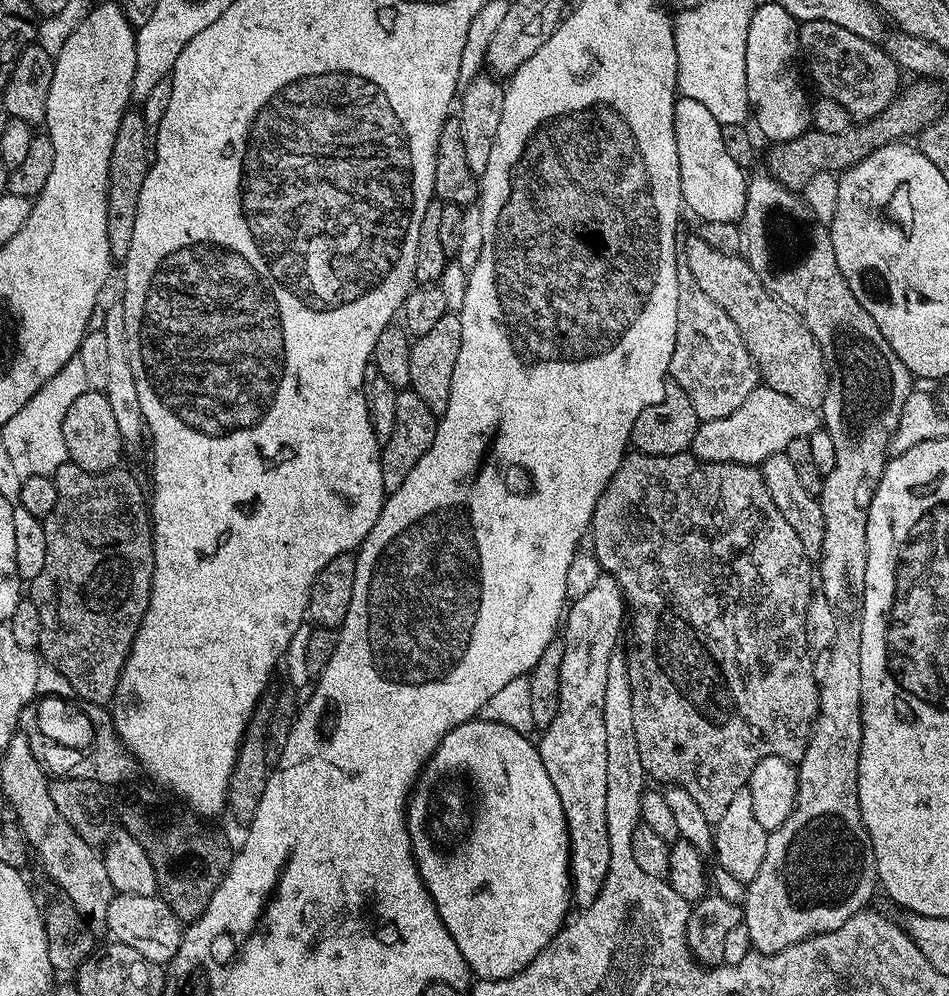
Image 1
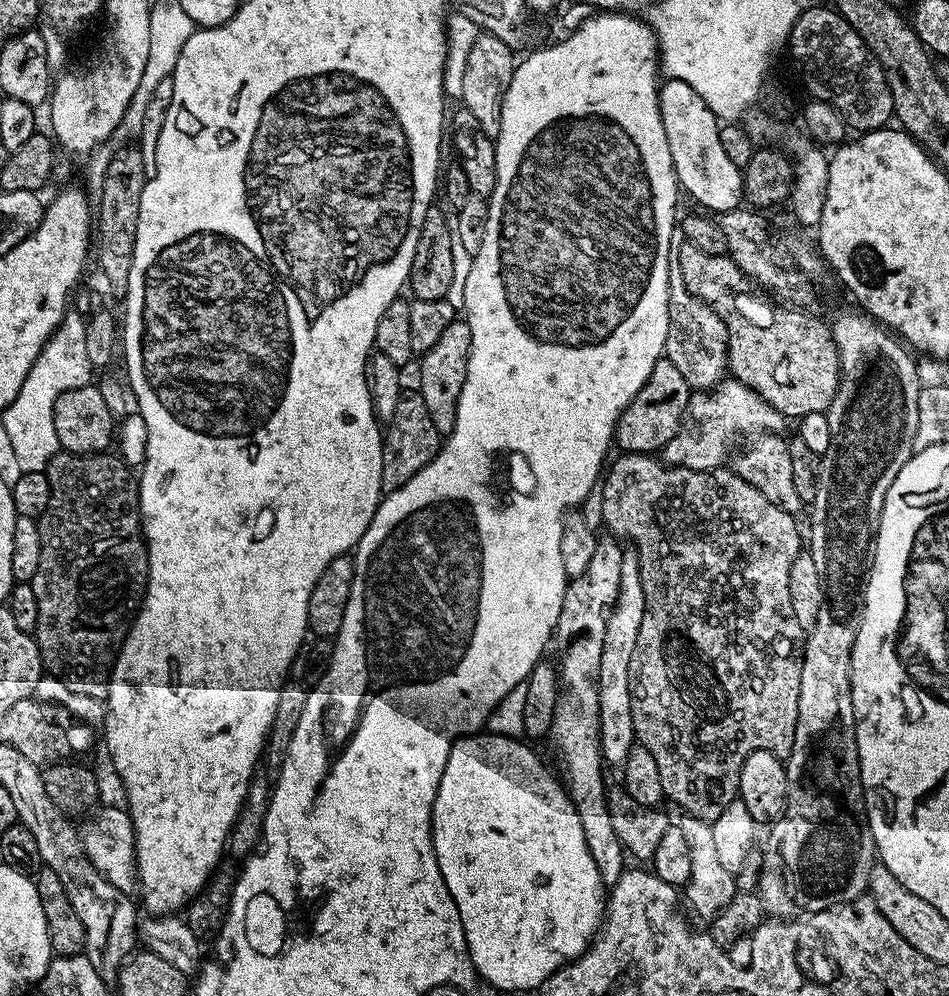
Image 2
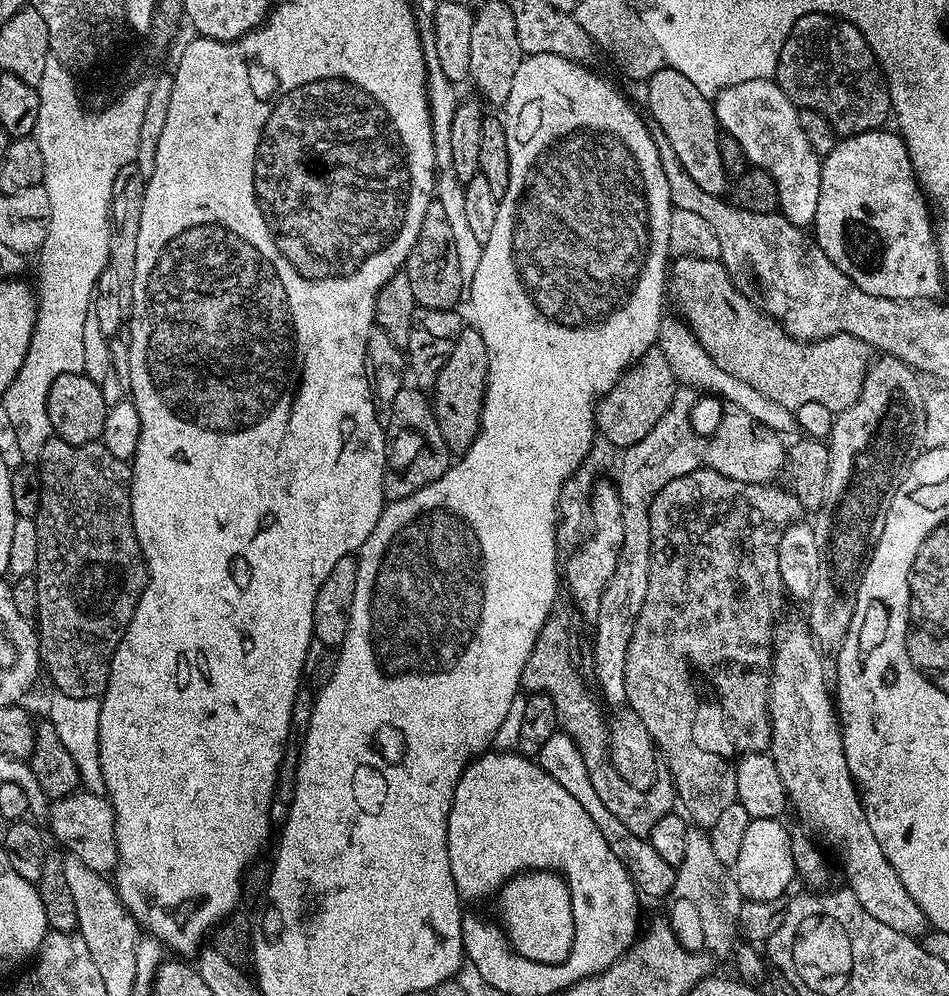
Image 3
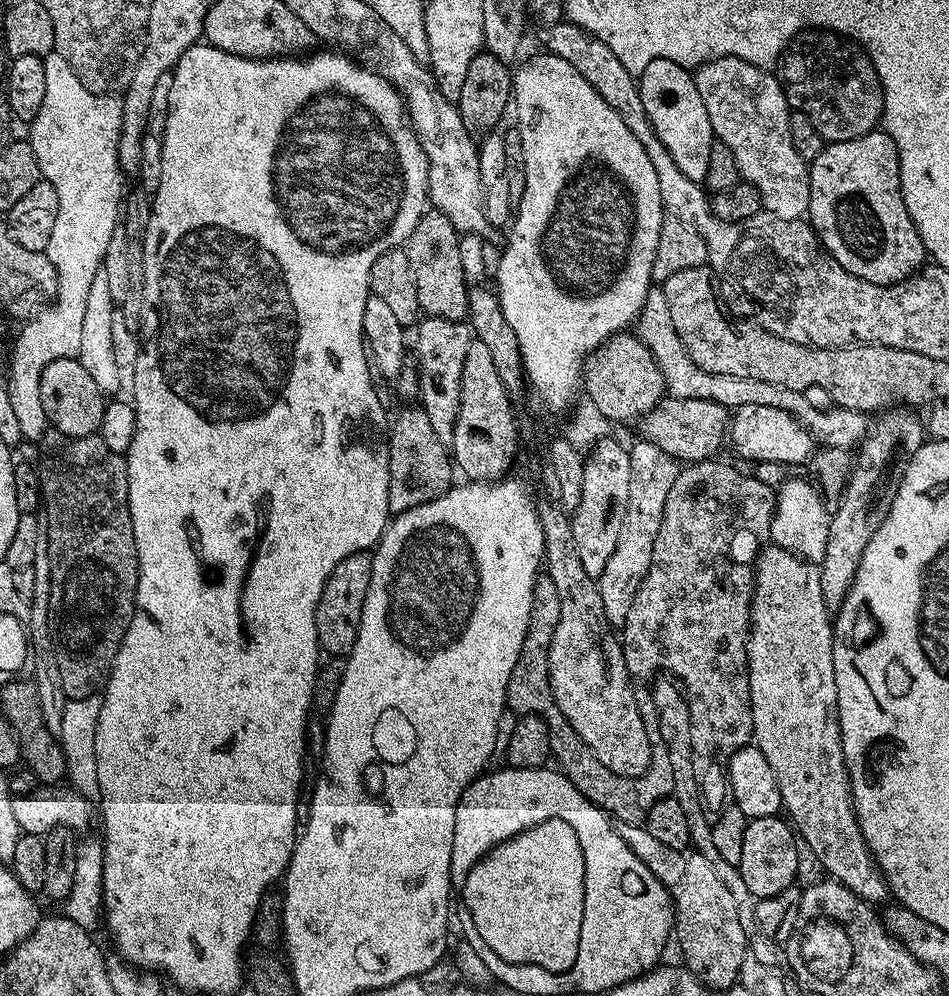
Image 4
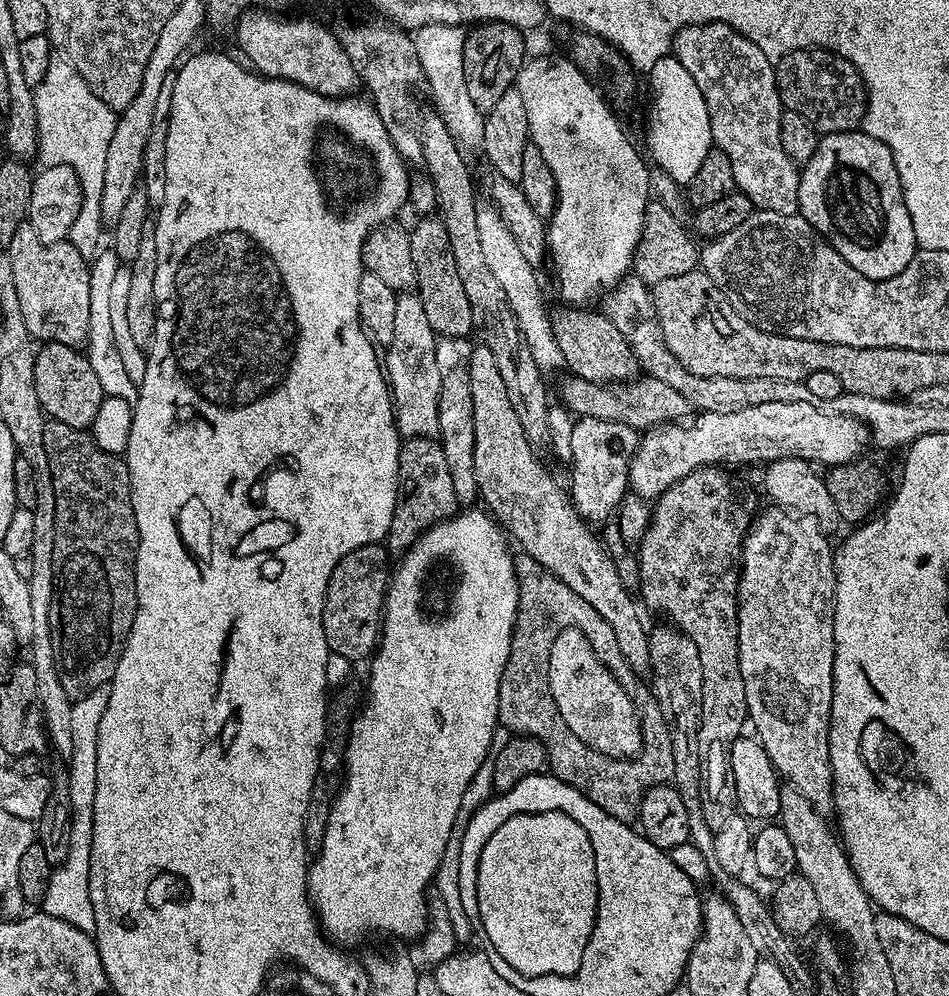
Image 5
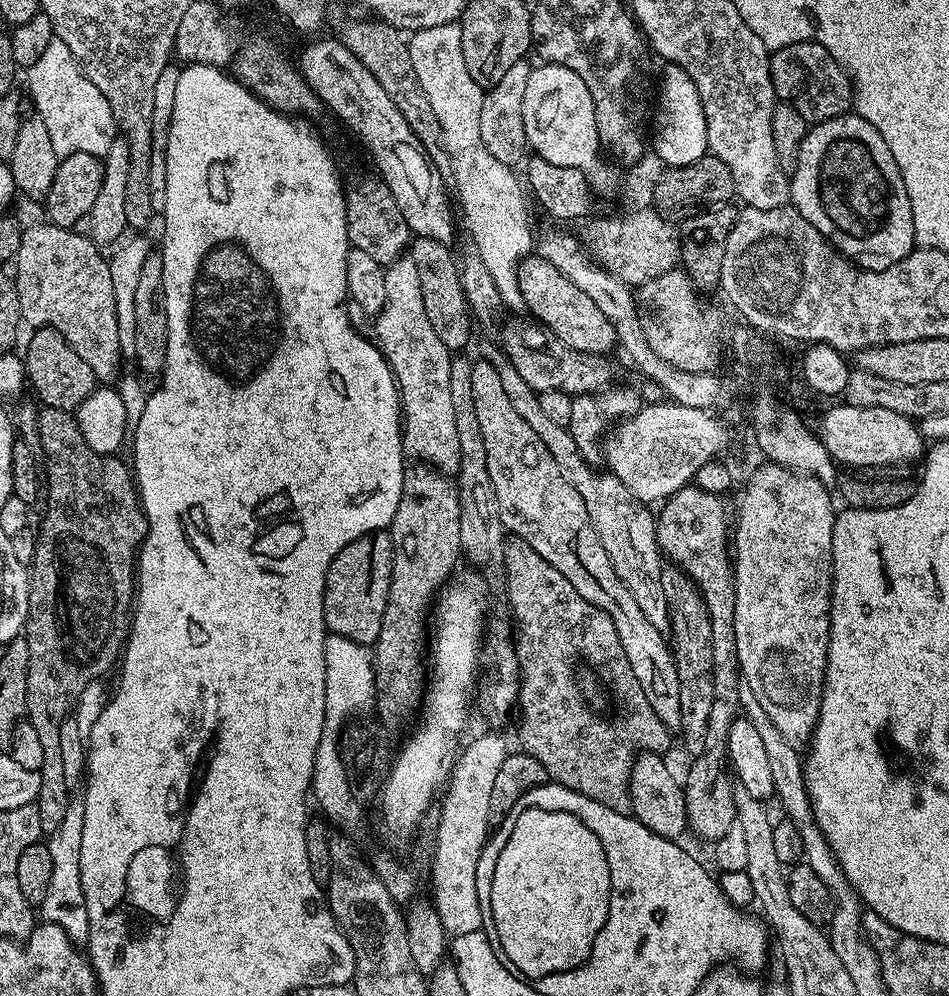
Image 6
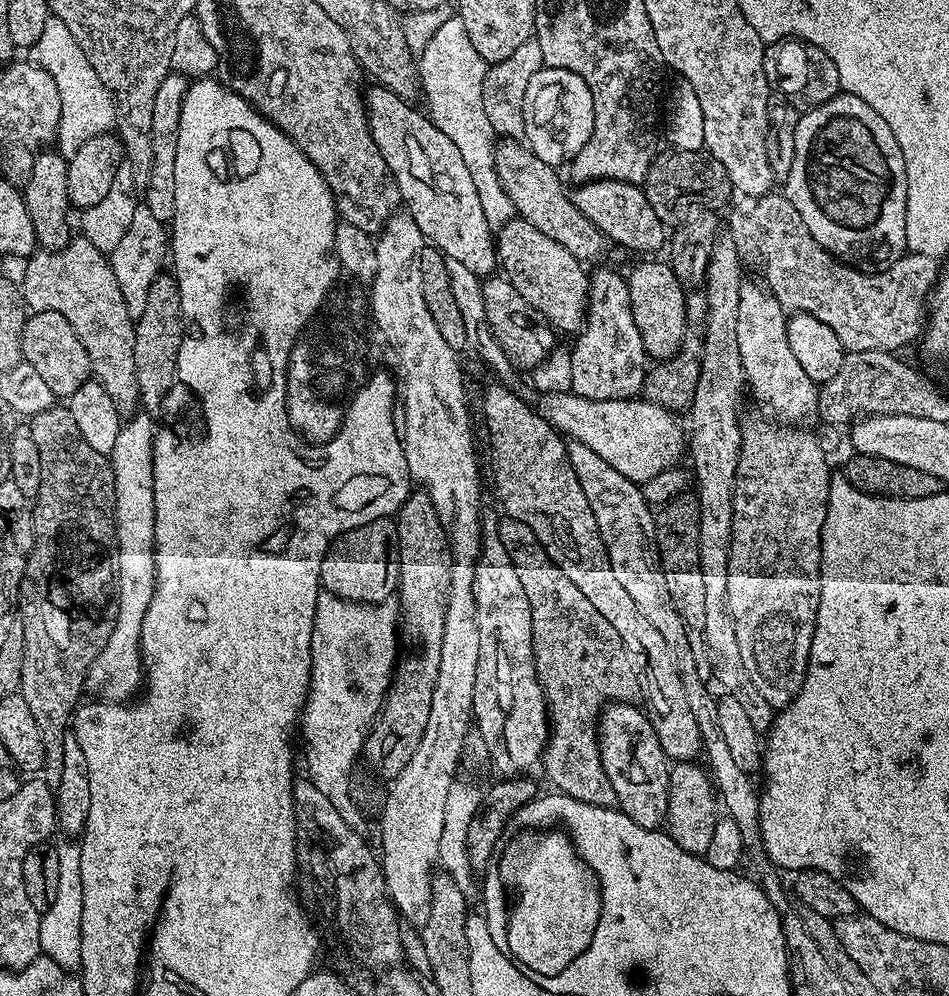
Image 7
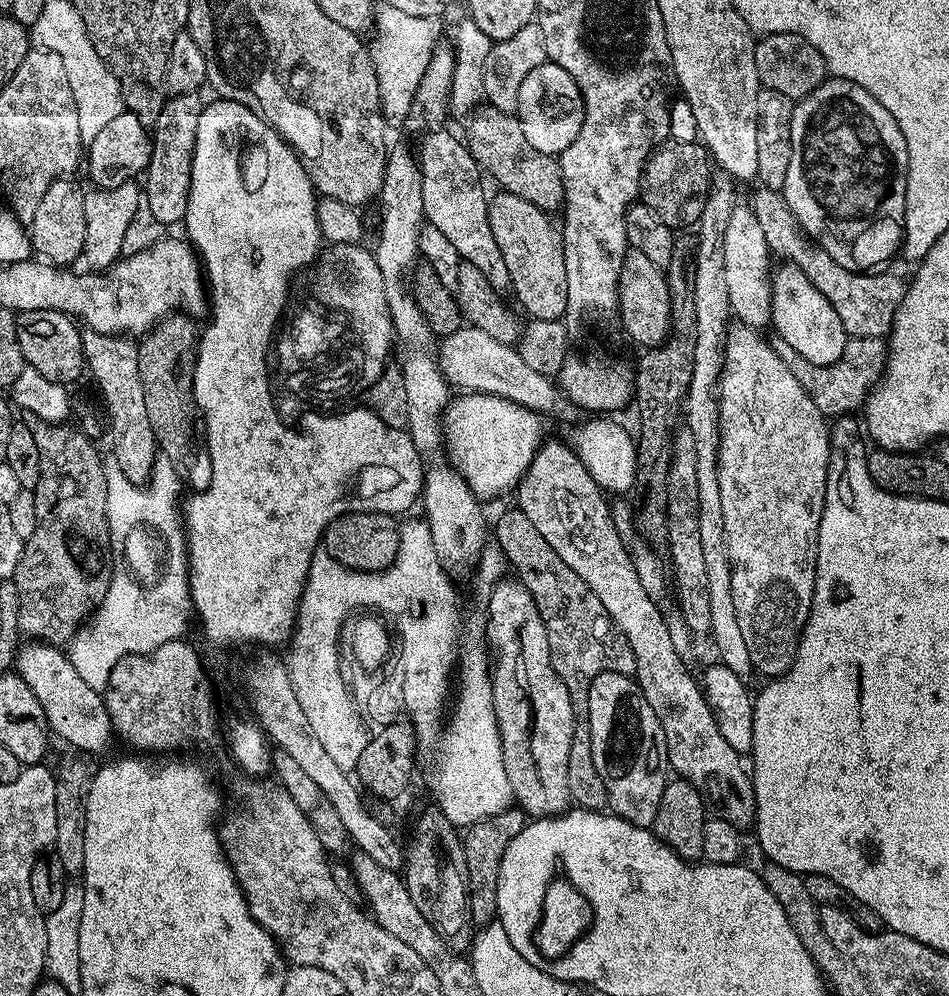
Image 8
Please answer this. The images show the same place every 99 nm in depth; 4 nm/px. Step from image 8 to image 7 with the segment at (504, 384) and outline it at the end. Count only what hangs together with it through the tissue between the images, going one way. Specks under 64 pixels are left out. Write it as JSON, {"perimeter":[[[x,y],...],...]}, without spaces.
{"perimeter":[[[573,391],[543,393],[539,397],[541,418],[569,441],[590,446],[598,458],[610,462],[618,474],[641,486],[647,480],[672,468],[686,452],[686,428],[680,425],[677,413],[667,412],[662,406],[643,398],[630,400],[591,400]]]}

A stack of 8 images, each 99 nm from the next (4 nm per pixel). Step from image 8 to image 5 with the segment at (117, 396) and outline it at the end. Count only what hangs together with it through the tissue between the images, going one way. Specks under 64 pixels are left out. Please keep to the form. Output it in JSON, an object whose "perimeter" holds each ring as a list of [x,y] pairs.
{"perimeter":[[[21,224],[12,240],[6,245],[6,253],[13,271],[13,280],[19,299],[19,309],[22,310],[26,330],[33,341],[51,342],[53,344],[70,344],[80,346],[87,341],[88,323],[90,322],[90,264],[71,242],[59,244],[43,244],[34,234],[32,225]]]}

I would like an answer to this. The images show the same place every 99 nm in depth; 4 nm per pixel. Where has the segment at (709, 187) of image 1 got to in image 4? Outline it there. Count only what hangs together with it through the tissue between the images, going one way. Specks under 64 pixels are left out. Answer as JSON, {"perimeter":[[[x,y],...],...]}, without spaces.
{"perimeter":[[[654,58],[646,70],[638,74],[642,106],[646,109],[646,118],[650,118],[650,126],[654,126],[654,134],[662,138],[662,146],[670,150],[670,158],[674,158],[674,166],[686,174],[695,184],[703,185],[706,170],[710,170],[710,150],[714,143],[710,114],[706,114],[706,105],[702,102],[702,94],[698,94],[695,75],[683,68],[678,62],[670,62],[670,58]]]}

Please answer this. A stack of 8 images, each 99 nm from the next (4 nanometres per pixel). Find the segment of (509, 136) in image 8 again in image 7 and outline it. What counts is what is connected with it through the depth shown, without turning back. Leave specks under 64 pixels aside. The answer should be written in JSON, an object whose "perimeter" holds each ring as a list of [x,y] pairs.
{"perimeter":[[[516,138],[501,139],[495,145],[494,166],[497,168],[498,182],[513,203],[513,210],[519,219],[530,222],[530,226],[546,234],[546,238],[554,238],[558,246],[566,246],[566,250],[570,250],[578,261],[589,262],[603,254],[606,237],[592,225],[586,214],[582,214],[582,210],[574,206],[556,173],[559,171],[553,165],[542,162],[542,158],[534,155],[527,143]]]}

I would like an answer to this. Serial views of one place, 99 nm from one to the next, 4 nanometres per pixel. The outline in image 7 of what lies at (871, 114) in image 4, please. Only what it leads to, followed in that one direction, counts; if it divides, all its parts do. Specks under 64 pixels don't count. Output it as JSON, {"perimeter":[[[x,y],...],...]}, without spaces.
{"perimeter":[[[789,38],[775,40],[764,50],[764,73],[768,79],[769,89],[776,92],[798,110],[807,110],[826,102],[830,98],[841,95],[838,66],[826,58],[826,54],[818,46],[805,40]]]}

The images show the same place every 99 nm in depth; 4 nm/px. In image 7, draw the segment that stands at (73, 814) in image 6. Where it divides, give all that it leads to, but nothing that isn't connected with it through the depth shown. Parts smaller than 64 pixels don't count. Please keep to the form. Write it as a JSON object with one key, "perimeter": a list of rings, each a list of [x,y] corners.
{"perimeter":[[[64,838],[61,841],[55,845],[58,850],[58,894],[54,894],[54,902],[43,909],[40,918],[40,951],[58,962],[58,966],[75,973],[82,962],[82,858],[80,845],[75,839]]]}

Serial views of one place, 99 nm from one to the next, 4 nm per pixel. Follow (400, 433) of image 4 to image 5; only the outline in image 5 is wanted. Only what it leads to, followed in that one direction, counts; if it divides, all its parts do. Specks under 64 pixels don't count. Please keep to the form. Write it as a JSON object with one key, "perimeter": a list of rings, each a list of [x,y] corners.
{"perimeter":[[[414,436],[405,439],[398,454],[398,490],[396,509],[386,537],[389,553],[403,554],[415,544],[422,533],[443,520],[456,515],[458,505],[454,494],[454,482],[446,466],[446,454],[435,439]]]}

